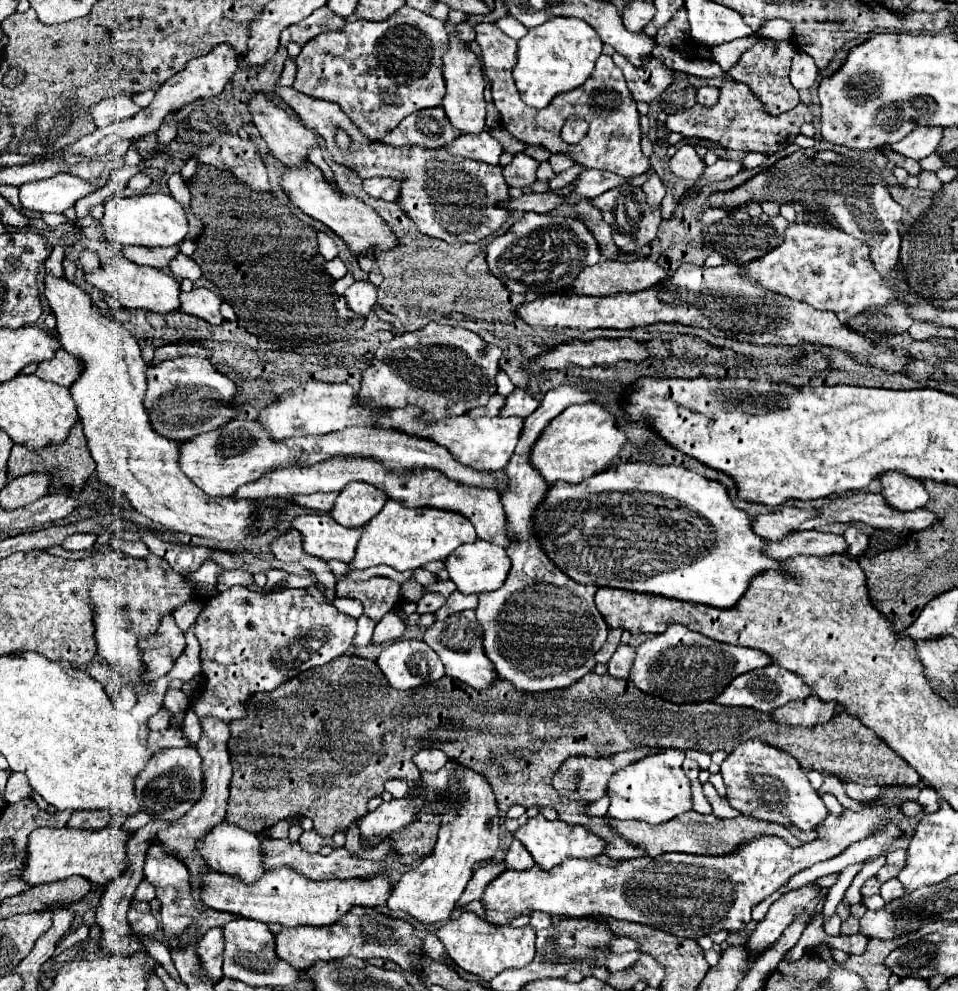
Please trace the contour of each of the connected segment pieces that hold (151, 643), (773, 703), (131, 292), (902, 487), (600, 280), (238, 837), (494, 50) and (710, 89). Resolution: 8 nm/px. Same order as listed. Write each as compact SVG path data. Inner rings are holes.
M170 614L162 616L158 632L154 636L140 640L140 648L144 650L144 666L156 680L172 670L176 658L186 648L186 640L182 630L174 622L174 616Z
M770 664L766 668L756 668L754 672L746 672L742 676L736 676L724 688L724 692L720 692L718 698L714 698L714 702L722 704L722 706L746 706L746 708L756 708L760 712L772 712L790 700L806 698L810 694L812 694L812 690L808 688L808 684L802 678L798 678L796 672L784 670L778 664Z
M116 254L106 266L98 268L94 274L84 274L84 280L96 286L98 290L112 294L126 308L144 308L160 314L170 314L180 308L180 282L174 276L158 268L134 264L126 260L122 254Z
M902 472L882 474L882 486L886 502L896 510L914 510L932 500L922 480L914 480L912 476L902 476Z
M650 260L634 262L598 262L590 268L584 268L574 280L574 286L568 288L570 294L584 296L606 296L618 292L640 292L656 282L664 280L668 274Z
M230 822L220 824L218 828L214 828L200 844L202 848L202 856L210 862L212 870L222 872L226 876L236 876L240 878L244 884L252 884L254 880L260 880L266 874L264 868L264 852L262 852L262 842L254 832L248 832L240 826L234 826Z
M478 24L476 42L482 48L482 64L484 74L490 80L490 90L494 98L494 106L502 116L502 128L506 128L514 138L524 144L542 146L550 152L562 152L572 156L578 164L586 168L610 170L622 178L632 178L644 174L650 166L648 158L644 158L640 148L640 114L636 110L636 100L632 98L622 70L612 62L610 56L600 56L592 76L582 84L582 88L574 88L574 92L562 92L562 96L554 96L554 100L546 108L530 108L518 96L518 88L512 80L512 68L516 64L516 40L506 36L494 24ZM570 116L584 118L588 122L588 134L578 144L566 144L560 136L564 122Z
M702 86L702 88L698 88L698 98L696 100L700 104L704 104L704 106L714 106L718 96L720 96L720 88L716 88L716 86Z

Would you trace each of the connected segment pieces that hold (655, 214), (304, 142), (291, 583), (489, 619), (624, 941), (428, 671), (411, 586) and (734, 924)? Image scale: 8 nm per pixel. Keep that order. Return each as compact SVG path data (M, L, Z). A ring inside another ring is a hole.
M612 188L610 192L604 192L602 196L594 198L594 206L602 210L604 220L612 226L612 238L622 252L638 252L642 246L650 244L658 234L658 226L662 222L662 206L652 208L646 200L646 194L630 194L628 188L626 192L624 188Z
M258 94L250 100L250 112L254 116L254 124L260 130L264 142L268 144L272 156L282 162L284 166L300 166L310 162L308 160L308 152L312 148L318 148L318 138L314 132L310 132L308 128L304 128L298 120L294 120L292 116L288 116L284 110L280 110L274 102L270 102L264 94Z
M286 576L286 586L288 588L308 588L308 586L316 586L318 582L310 576Z
M558 386L546 392L540 406L524 420L520 442L506 466L510 488L502 492L502 504L510 532L514 532L518 544L506 550L512 560L512 568L504 586L480 596L476 618L482 624L484 650L488 660L494 664L496 674L520 692L550 692L578 682L594 670L594 654L602 648L608 636L608 624L602 620L602 614L594 604L594 592L598 586L570 580L570 576L556 568L546 552L542 552L542 544L538 544L538 534L534 534L534 512L538 510L538 504L542 504L542 496L546 496L546 488L550 488L550 484L540 476L538 468L530 464L530 448L534 448L542 430L562 410L572 404L596 400L598 392L574 386Z
M620 937L617 938L616 940L612 940L612 942L608 944L610 950L612 950L612 952L616 954L636 951L638 950L639 946L640 946L640 942L625 937Z
M422 640L388 644L376 664L396 690L410 690L444 676L444 664L438 660L438 654Z
M408 580L408 582L404 582L400 588L402 588L402 598L404 598L406 602L418 602L424 594L428 594L426 586L422 586L422 584L416 582L416 580Z
M886 786L880 788L880 798L864 804L862 810L854 812L844 808L842 814L826 814L826 820L816 828L816 840L806 842L802 846L790 846L780 836L762 834L746 844L738 844L738 850L726 856L698 856L698 854L682 854L682 852L666 852L662 856L650 858L630 858L630 860L616 860L614 866L600 864L596 858L578 860L570 858L552 870L538 868L534 864L530 870L502 872L492 884L486 888L482 900L486 904L486 920L492 924L508 924L518 914L530 914L534 910L556 914L556 916L610 916L616 920L630 920L638 924L646 924L658 928L662 932L670 932L682 938L702 938L718 930L742 930L750 922L752 908L762 902L766 896L774 894L790 876L800 870L806 870L818 862L830 860L840 856L850 844L874 836L882 826L888 824L888 816L892 810L898 810L904 800L906 786Z

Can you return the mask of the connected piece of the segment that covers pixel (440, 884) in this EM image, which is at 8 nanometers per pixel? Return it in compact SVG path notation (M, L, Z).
M466 768L464 772L458 772L452 790L448 794L448 800L454 804L454 800L466 794L468 802L458 806L458 818L454 822L442 824L438 830L438 842L434 852L424 858L424 862L406 872L398 884L394 886L390 900L386 902L390 912L404 912L424 924L436 924L450 918L458 898L462 896L464 888L468 886L472 872L478 862L488 862L498 852L500 844L500 810L494 800L492 786L486 782L484 776L476 774L474 770Z

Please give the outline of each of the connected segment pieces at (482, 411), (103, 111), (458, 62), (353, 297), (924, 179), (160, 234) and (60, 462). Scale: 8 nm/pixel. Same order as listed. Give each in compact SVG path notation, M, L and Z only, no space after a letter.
M494 394L494 396L490 396L486 406L470 410L466 416L474 416L474 418L480 418L480 416L498 416L502 406L504 406L504 396L502 394Z
M118 94L112 98L104 98L100 104L90 108L96 126L106 126L116 120L130 120L130 116L136 116L138 112L142 112L142 106L134 102L134 94Z
M446 22L446 30L450 34L450 48L444 54L442 62L444 62L444 80L446 80L446 96L444 96L444 110L446 116L452 124L452 128L456 128L462 134L478 134L484 130L484 120L486 120L486 100L484 100L484 74L482 74L482 66L476 58L476 54L464 44L460 42L456 36L452 36L454 24Z
M356 280L348 290L346 290L346 302L348 306L360 314L360 316L368 316L370 308L376 302L376 292L378 288L374 284L370 284L368 280Z
M921 170L920 188L926 188L926 190L936 192L936 190L940 190L940 188L942 188L942 182L940 182L940 178L936 176L936 172Z
M146 194L146 196L130 196L130 198L118 198L112 196L104 202L104 218L100 220L104 234L108 238L108 244L112 244L116 250L118 246L174 246L188 234L188 220L182 206L168 194Z
M80 420L74 424L74 428L70 428L70 436L62 442L62 444L48 444L46 448L42 448L42 452L34 452L30 448L24 448L26 444L14 444L10 458L8 458L8 472L10 476L18 478L30 472L54 472L58 474L58 478L54 480L54 486L74 486L74 488L82 488L82 484L88 480L88 476L94 472L96 464L90 456L88 444L86 444L86 436L82 432L82 424Z

